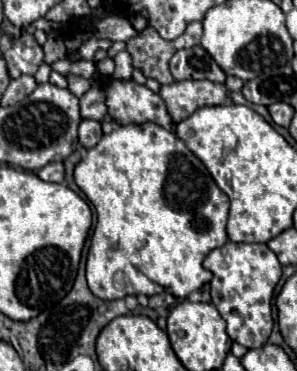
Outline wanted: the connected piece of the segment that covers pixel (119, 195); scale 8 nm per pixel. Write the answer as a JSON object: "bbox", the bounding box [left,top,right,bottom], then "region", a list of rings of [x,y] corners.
{"bbox":[74,124,230,300],"region":[[[158,124],[114,126],[110,134],[104,134],[102,140],[88,150],[88,156],[76,166],[74,178],[96,208],[96,226],[86,262],[88,286],[96,296],[102,300],[118,300],[130,294],[154,296],[170,290],[172,296],[186,298],[212,280],[212,272],[206,270],[202,262],[210,250],[224,246],[228,240],[226,220],[230,200],[190,150],[186,162],[186,144],[176,138],[174,132]]]}

